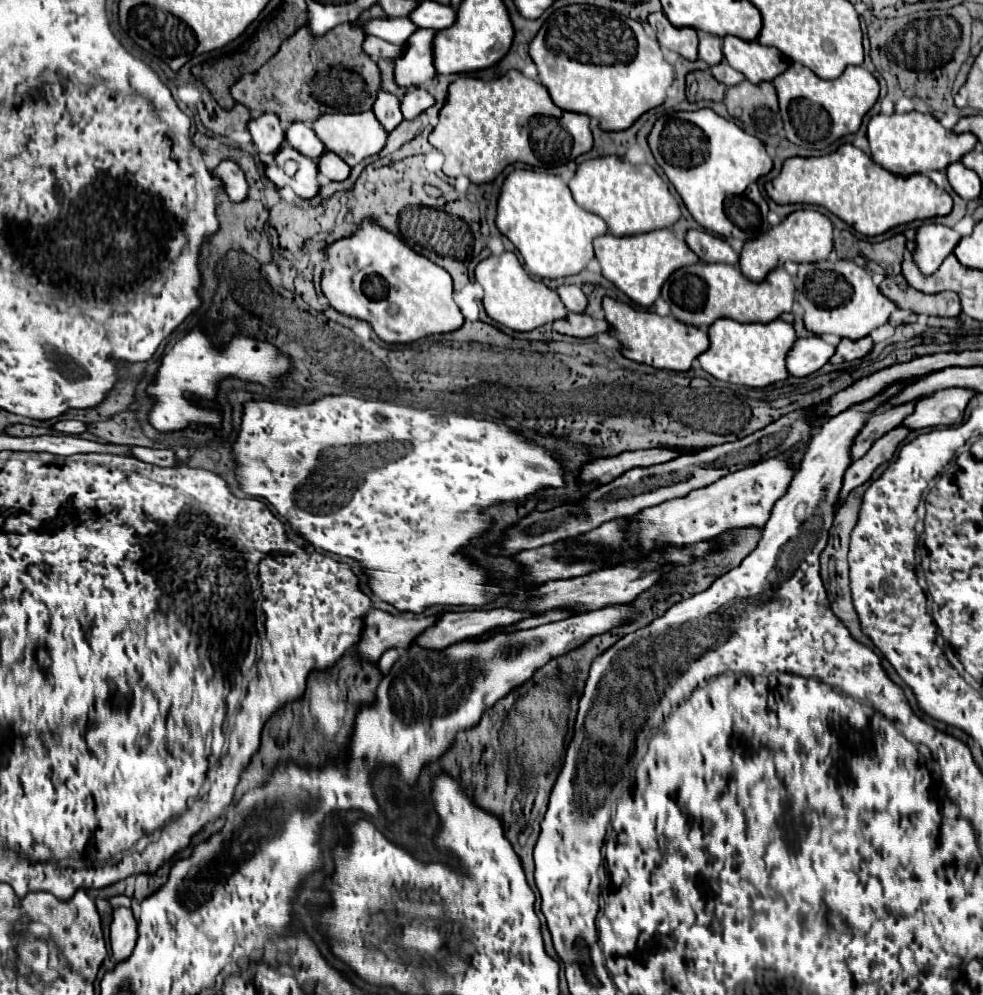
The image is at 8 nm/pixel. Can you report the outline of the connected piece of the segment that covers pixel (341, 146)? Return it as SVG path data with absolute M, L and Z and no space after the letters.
M365 111L365 113L333 113L333 115L321 115L313 121L313 131L315 135L321 139L321 143L325 145L327 151L339 155L349 167L361 163L365 157L375 155L383 149L385 139L387 139L387 131L377 125L377 119L373 115L373 111Z

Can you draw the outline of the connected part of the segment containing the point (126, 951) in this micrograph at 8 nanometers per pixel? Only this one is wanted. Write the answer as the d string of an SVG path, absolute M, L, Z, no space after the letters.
M119 907L113 911L113 923L111 923L111 949L117 963L123 963L129 959L129 955L135 949L137 943L137 921L131 913L131 909Z

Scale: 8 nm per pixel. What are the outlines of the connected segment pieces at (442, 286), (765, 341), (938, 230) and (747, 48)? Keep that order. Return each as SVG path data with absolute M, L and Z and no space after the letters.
M371 217L363 219L353 235L343 237L327 245L327 269L321 277L321 291L329 305L347 317L355 317L371 323L375 329L383 327L385 343L411 343L425 335L449 333L463 325L463 315L453 301L453 281L451 275L429 261L425 255L411 249L399 235L387 231Z
M717 319L709 327L709 349L697 357L703 371L719 381L745 387L765 387L787 379L785 355L797 339L793 325L781 319L771 323L737 323L733 319Z
M937 223L921 225L915 233L915 249L911 253L921 275L923 277L933 275L943 263L943 259L953 251L959 239L961 235L951 227Z
M733 35L723 37L723 55L733 69L741 71L751 83L773 81L789 67L789 57L773 47L759 45L757 41L743 41Z

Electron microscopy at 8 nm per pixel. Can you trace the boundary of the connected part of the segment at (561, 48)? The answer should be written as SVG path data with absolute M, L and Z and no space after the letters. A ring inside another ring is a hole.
M573 3L553 11L531 41L529 55L553 103L565 111L595 117L603 131L623 131L633 125L639 115L663 103L665 91L673 81L673 67L665 61L657 41L647 37L641 23L625 21L623 15L593 5ZM625 23L633 27L631 39L637 39L637 47L633 47L633 41L619 43L619 35L623 39L627 31Z

